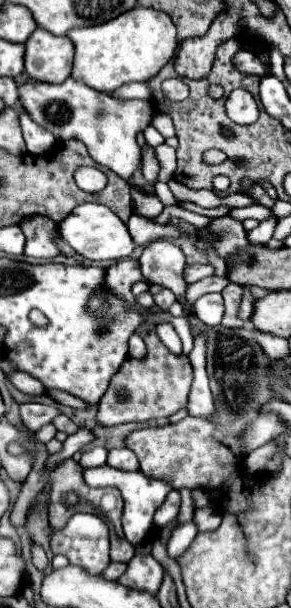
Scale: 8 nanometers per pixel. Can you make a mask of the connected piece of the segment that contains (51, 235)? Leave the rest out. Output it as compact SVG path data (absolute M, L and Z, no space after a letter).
M46 215L38 217L26 217L20 221L20 227L24 229L26 235L26 249L24 253L28 257L42 257L42 259L52 259L60 253L56 245L58 233L58 223L48 219Z

